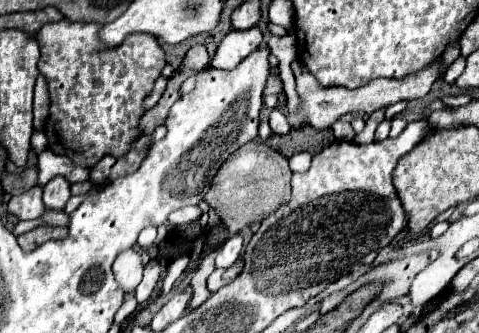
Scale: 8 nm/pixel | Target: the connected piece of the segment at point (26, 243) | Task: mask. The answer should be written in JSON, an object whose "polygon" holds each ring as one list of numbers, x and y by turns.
{"polygon":[[40,226,40,228,34,228,22,236,18,236,18,244,22,250,34,250,38,248,40,244,48,242,48,240,60,240,60,238,66,238,68,236,68,230,66,228,52,228,52,226]]}

